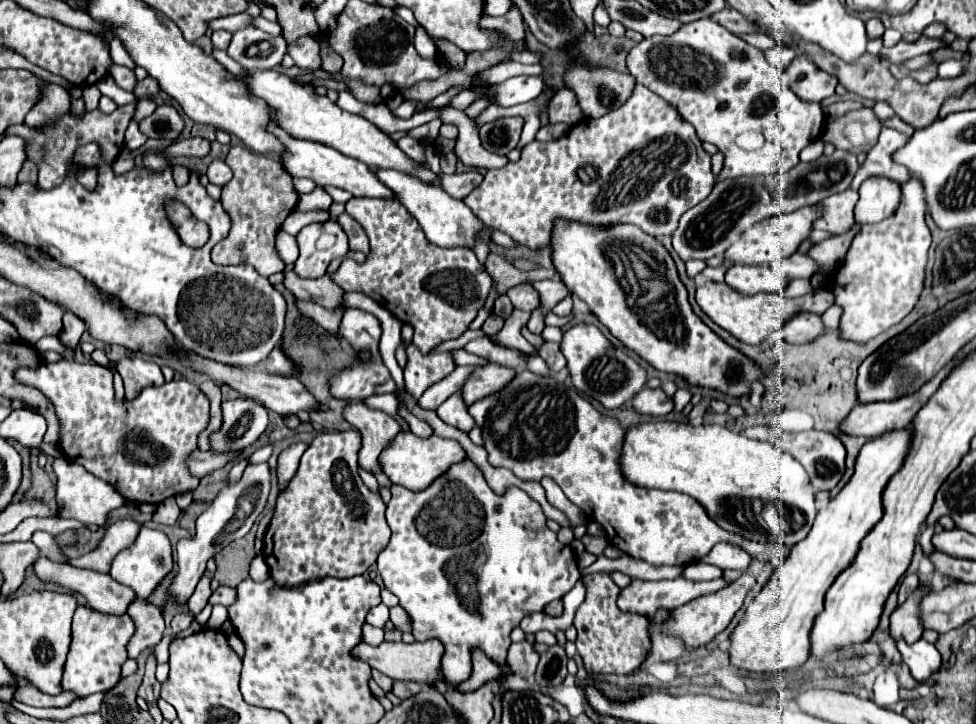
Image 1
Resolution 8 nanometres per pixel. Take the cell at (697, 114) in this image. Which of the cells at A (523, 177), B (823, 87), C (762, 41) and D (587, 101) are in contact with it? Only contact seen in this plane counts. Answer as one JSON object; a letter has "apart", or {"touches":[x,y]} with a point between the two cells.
{"A":{"touches":[672,107]},"B":{"touches":[795,93]},"C":{"touches":[750,44]},"D":{"touches":[632,77]}}

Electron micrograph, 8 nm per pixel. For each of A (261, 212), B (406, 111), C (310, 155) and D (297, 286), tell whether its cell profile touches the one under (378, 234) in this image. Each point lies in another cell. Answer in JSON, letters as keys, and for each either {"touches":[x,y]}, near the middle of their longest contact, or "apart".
{"A":"apart","B":"apart","C":{"touches":[373,197]},"D":{"touches":[336,284]}}

